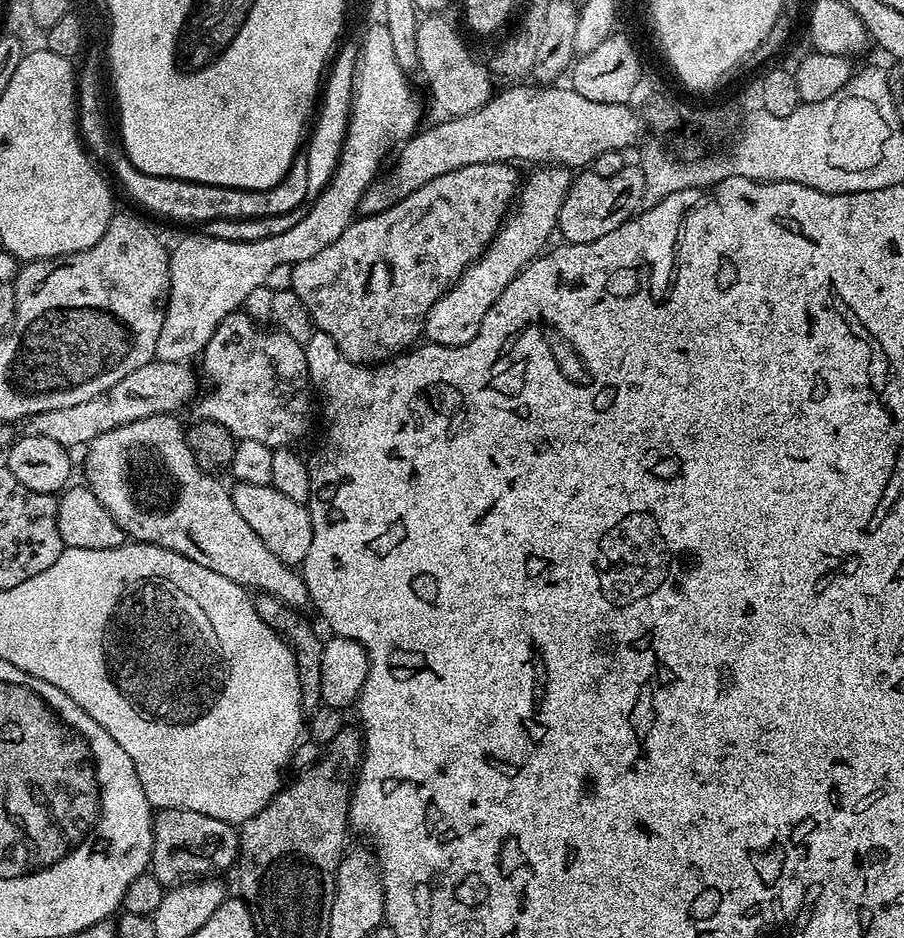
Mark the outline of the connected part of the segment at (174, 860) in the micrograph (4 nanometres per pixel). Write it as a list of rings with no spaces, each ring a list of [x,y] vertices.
[[[163,808],[155,813],[152,822],[152,863],[150,875],[165,886],[185,878],[200,878],[212,870],[231,869],[239,855],[239,831],[225,820],[211,818],[194,810]]]

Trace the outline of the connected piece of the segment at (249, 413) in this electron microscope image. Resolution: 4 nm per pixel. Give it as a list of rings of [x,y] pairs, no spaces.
[[[237,310],[222,318],[202,353],[202,380],[208,383],[209,392],[195,401],[197,417],[226,426],[226,430],[230,430],[237,440],[262,442],[262,446],[271,449],[292,448],[295,440],[302,439],[312,424],[314,389],[308,377],[306,354],[303,343],[297,337],[275,327],[263,327],[266,326],[253,320],[244,310]]]

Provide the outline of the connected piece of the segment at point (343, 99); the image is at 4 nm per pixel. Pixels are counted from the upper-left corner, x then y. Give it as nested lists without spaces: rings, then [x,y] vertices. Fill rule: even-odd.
[[[347,39],[339,45],[338,51],[331,61],[330,71],[326,76],[326,87],[322,92],[322,100],[324,96],[324,105],[320,108],[320,117],[317,118],[316,125],[314,125],[315,120],[311,125],[310,135],[306,140],[308,165],[310,166],[310,186],[308,187],[308,195],[312,198],[319,196],[320,191],[322,191],[324,187],[328,185],[328,181],[332,179],[334,170],[338,166],[338,158],[342,154],[344,139],[348,133],[348,113],[352,110],[352,82],[358,67],[360,45],[355,39],[353,41],[346,40]]]

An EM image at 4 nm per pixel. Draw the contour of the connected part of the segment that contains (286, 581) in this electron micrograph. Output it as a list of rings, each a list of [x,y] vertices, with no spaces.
[[[172,414],[147,416],[98,434],[83,453],[83,479],[87,488],[98,502],[102,502],[102,506],[106,506],[110,518],[122,526],[125,537],[174,550],[190,558],[190,562],[198,562],[198,566],[206,566],[206,570],[214,570],[214,574],[222,574],[222,578],[230,578],[230,582],[241,584],[246,590],[257,588],[257,593],[273,596],[293,610],[307,609],[310,601],[303,575],[266,550],[262,538],[258,538],[258,534],[254,534],[242,519],[242,514],[234,510],[231,491],[223,488],[215,475],[202,471],[198,466],[188,445],[185,425],[180,425],[175,419],[177,417]]]

